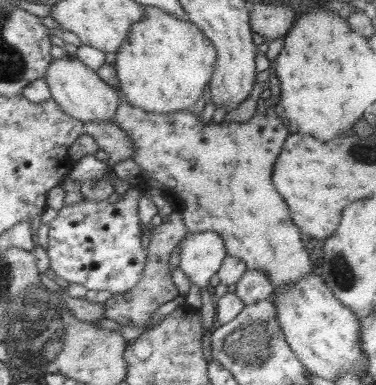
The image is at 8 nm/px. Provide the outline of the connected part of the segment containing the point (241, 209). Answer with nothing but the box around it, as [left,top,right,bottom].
[97,62,313,293]

